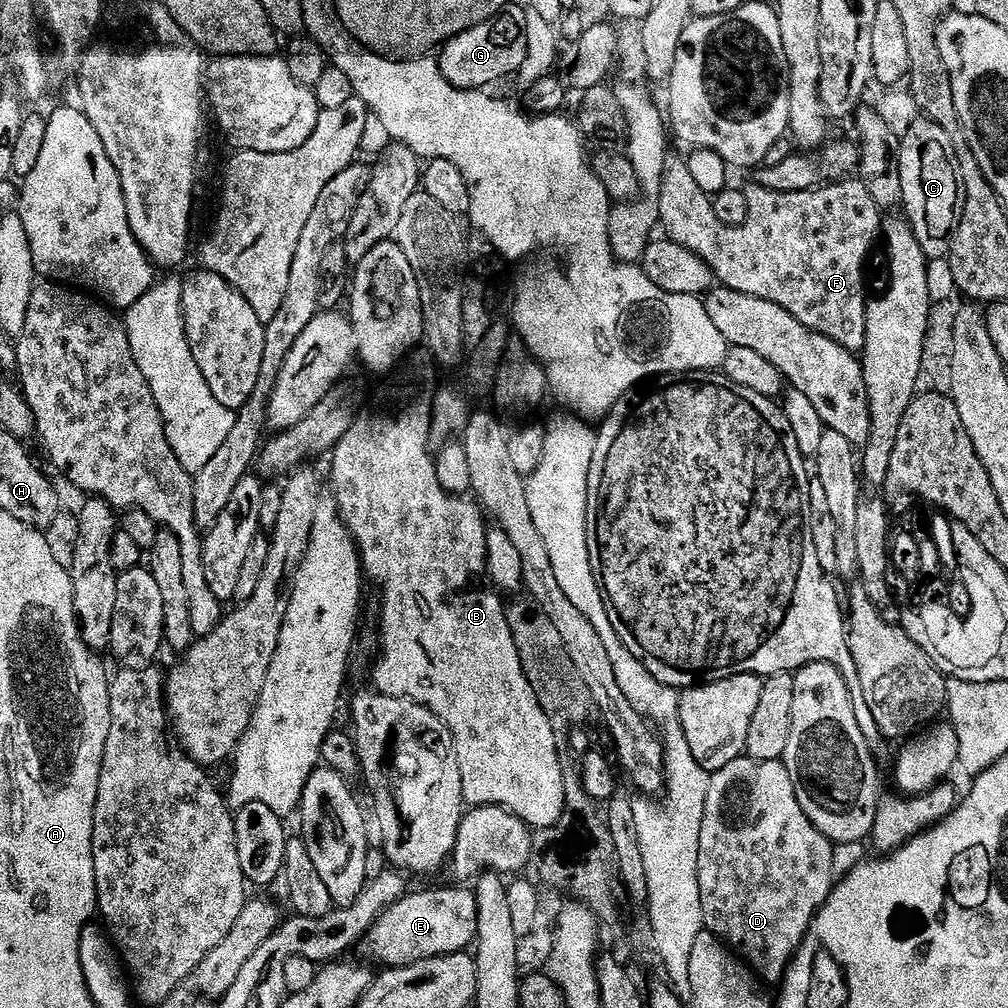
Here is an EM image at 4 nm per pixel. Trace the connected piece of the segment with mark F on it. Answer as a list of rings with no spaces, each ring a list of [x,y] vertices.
[[[669,155],[667,162],[664,164],[664,173],[662,174],[662,186],[660,187],[660,223],[659,227],[664,228],[663,235],[667,239],[673,240],[678,246],[684,246],[686,250],[690,250],[694,254],[698,254],[698,258],[702,258],[710,266],[713,277],[723,287],[741,292],[742,294],[750,294],[754,298],[762,298],[766,302],[774,302],[774,306],[782,306],[782,310],[786,310],[798,322],[802,322],[802,326],[806,326],[810,330],[814,330],[818,334],[822,334],[826,338],[830,338],[834,342],[838,342],[838,346],[842,346],[846,350],[857,354],[864,351],[864,339],[866,338],[866,314],[868,313],[868,300],[864,296],[864,263],[868,260],[868,251],[872,248],[872,243],[878,240],[882,232],[882,211],[878,207],[870,193],[866,190],[866,186],[858,178],[845,178],[834,184],[825,184],[819,188],[814,188],[810,192],[791,192],[784,194],[782,191],[766,190],[762,186],[758,186],[754,182],[749,183],[749,187],[745,187],[743,191],[747,200],[747,216],[746,222],[739,228],[728,228],[718,218],[714,207],[714,200],[709,193],[702,190],[702,186],[698,186],[698,182],[694,182],[693,176],[690,175],[690,166],[687,159],[683,155]]]

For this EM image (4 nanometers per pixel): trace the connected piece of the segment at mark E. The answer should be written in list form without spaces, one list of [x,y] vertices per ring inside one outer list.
[[[456,886],[460,888],[436,888],[433,892],[409,891],[394,906],[390,906],[372,924],[366,937],[368,952],[384,964],[385,969],[410,966],[414,962],[429,960],[435,956],[449,956],[455,952],[463,952],[473,947],[478,930],[478,906],[476,893],[471,887]]]

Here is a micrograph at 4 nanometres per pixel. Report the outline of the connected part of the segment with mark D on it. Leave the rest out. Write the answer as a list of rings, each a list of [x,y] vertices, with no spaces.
[[[737,756],[711,775],[698,850],[698,886],[704,926],[734,950],[765,985],[776,986],[783,981],[813,918],[828,900],[836,880],[833,850],[832,841],[814,827],[802,810],[783,761],[762,763]]]

